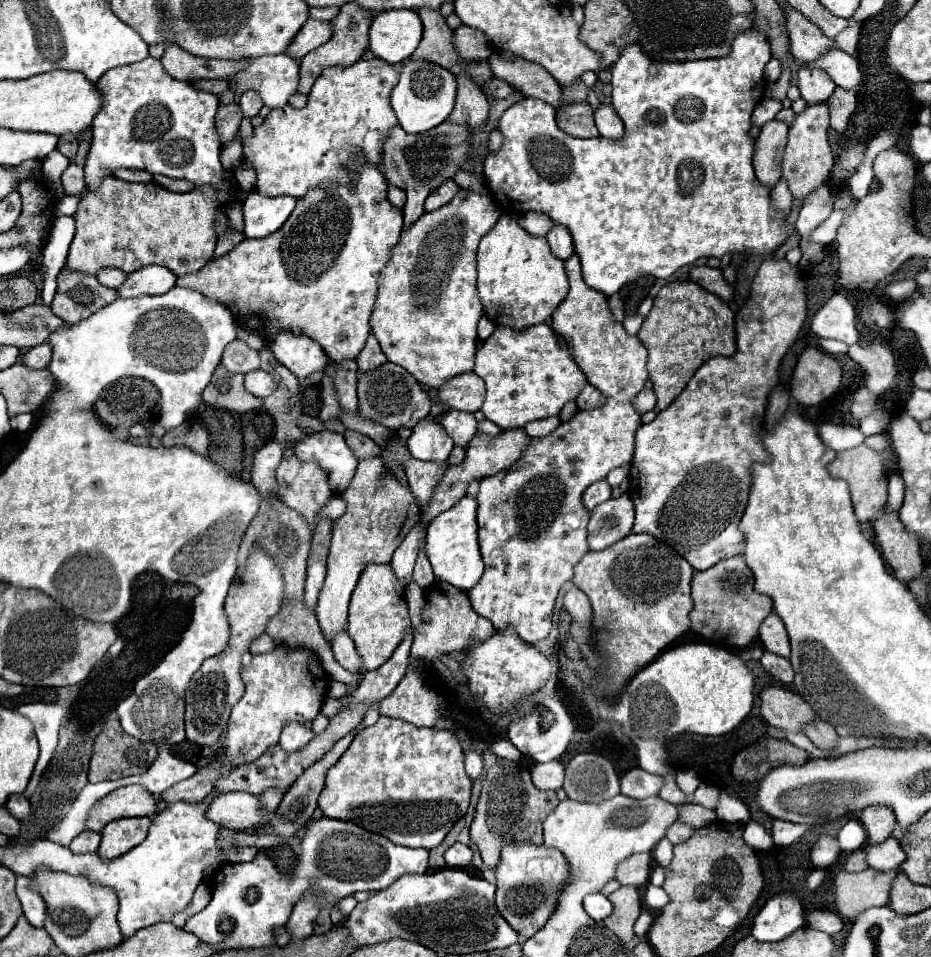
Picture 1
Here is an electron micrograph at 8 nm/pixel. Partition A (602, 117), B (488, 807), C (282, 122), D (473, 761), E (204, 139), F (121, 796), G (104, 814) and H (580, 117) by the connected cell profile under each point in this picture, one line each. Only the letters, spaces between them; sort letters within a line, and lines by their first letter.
A
B
C
D
E
F G
H

